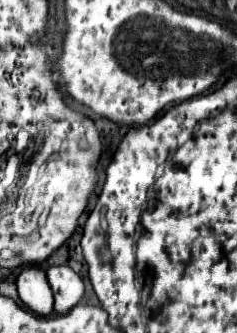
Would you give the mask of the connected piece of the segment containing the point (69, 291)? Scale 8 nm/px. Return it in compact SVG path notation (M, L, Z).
M53 265L45 273L55 299L55 313L67 313L83 297L81 277L67 265Z

